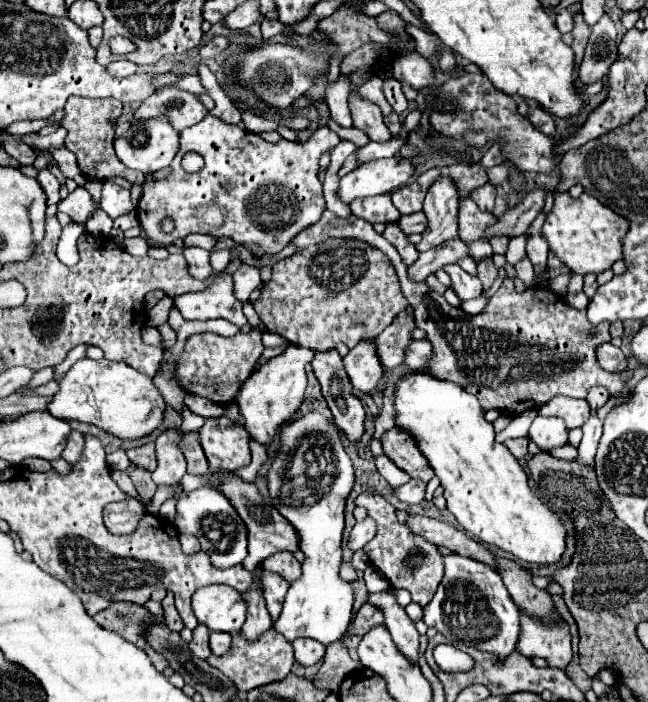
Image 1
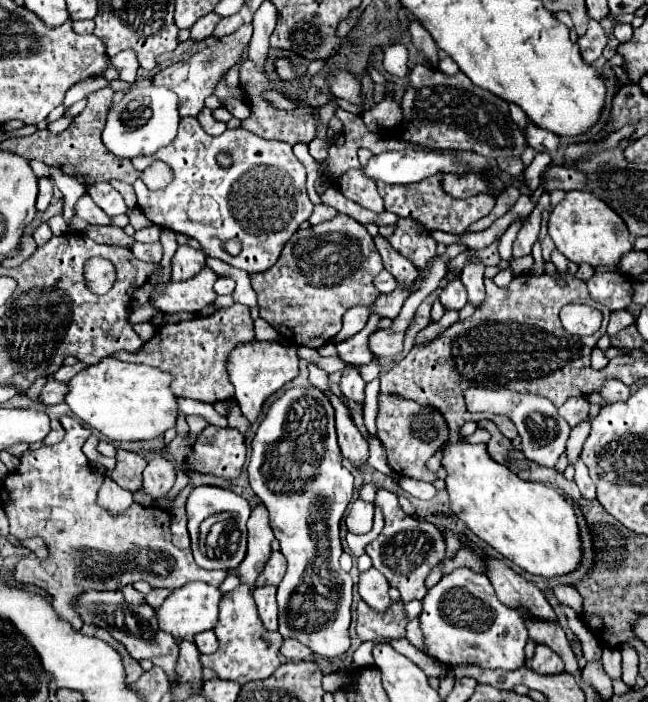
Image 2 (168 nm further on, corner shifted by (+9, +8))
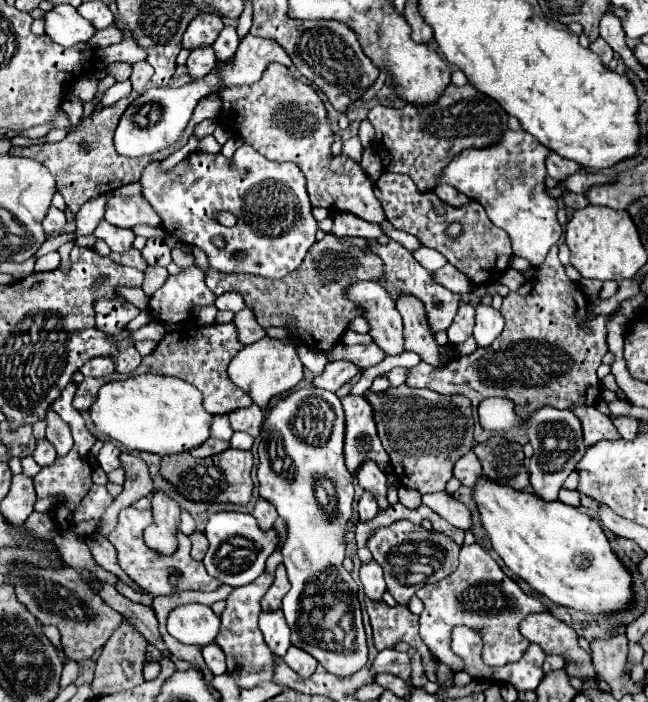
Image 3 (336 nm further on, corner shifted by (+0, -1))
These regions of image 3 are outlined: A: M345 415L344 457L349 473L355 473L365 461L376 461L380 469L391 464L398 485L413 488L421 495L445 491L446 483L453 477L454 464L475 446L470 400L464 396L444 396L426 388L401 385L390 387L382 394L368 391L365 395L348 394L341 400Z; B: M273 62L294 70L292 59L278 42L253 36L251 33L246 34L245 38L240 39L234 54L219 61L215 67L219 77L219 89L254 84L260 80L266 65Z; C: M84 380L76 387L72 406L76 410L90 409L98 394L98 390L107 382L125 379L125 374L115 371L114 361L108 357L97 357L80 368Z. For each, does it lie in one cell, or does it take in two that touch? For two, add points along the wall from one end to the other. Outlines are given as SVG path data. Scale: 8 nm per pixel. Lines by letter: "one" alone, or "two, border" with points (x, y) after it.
A: two, border (365, 395), (367, 402), (371, 406), (377, 435), (383, 449), (387, 453), (389, 463)
B: one
C: two, border (115, 371), (100, 376), (84, 377)

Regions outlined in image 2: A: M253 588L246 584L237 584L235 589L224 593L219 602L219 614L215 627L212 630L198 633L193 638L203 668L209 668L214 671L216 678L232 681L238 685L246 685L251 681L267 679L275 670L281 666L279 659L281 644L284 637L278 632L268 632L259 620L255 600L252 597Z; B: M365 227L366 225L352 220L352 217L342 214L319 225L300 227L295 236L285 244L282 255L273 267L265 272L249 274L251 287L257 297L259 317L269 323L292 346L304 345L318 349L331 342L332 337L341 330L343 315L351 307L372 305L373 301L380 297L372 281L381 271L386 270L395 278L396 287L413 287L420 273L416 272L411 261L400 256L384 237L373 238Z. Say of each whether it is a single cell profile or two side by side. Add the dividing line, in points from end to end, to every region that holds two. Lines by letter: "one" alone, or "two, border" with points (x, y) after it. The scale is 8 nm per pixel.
A: two, border (212, 629), (217, 639), (217, 648), (212, 653), (201, 655)
B: two, border (374, 238), (376, 251), (384, 269)

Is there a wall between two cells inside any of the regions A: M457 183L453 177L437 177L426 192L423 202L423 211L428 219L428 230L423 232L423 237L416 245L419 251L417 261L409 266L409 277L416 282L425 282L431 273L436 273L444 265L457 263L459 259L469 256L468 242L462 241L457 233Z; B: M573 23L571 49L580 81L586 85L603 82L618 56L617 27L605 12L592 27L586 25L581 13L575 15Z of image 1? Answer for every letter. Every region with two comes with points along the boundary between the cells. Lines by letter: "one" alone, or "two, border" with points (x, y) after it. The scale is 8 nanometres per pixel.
A: two, border (457, 236), (438, 244), (419, 252)
B: two, border (591, 27), (585, 49), (577, 71)

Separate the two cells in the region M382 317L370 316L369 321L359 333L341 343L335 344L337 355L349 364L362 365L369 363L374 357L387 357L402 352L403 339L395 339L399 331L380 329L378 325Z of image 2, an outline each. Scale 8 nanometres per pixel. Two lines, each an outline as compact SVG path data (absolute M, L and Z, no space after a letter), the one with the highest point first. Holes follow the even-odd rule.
M377 315L370 316L369 321L359 333L349 337L341 343L335 344L337 355L349 364L362 365L369 363L374 358L371 351L368 349L368 338L371 333L378 330L378 325L382 317Z
M380 329L371 333L368 338L368 349L374 357L387 357L388 355L398 355L402 352L404 345L403 339L395 339L399 331L391 329Z

